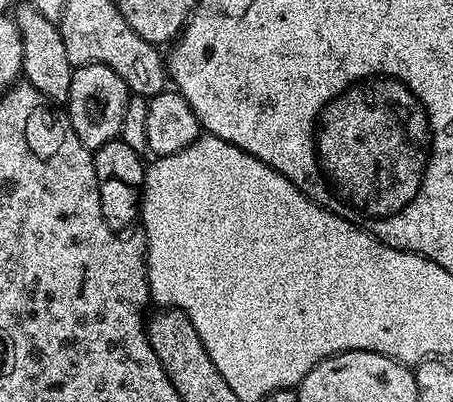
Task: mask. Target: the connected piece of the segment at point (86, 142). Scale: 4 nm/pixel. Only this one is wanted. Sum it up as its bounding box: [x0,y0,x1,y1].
[67,65,131,151]

